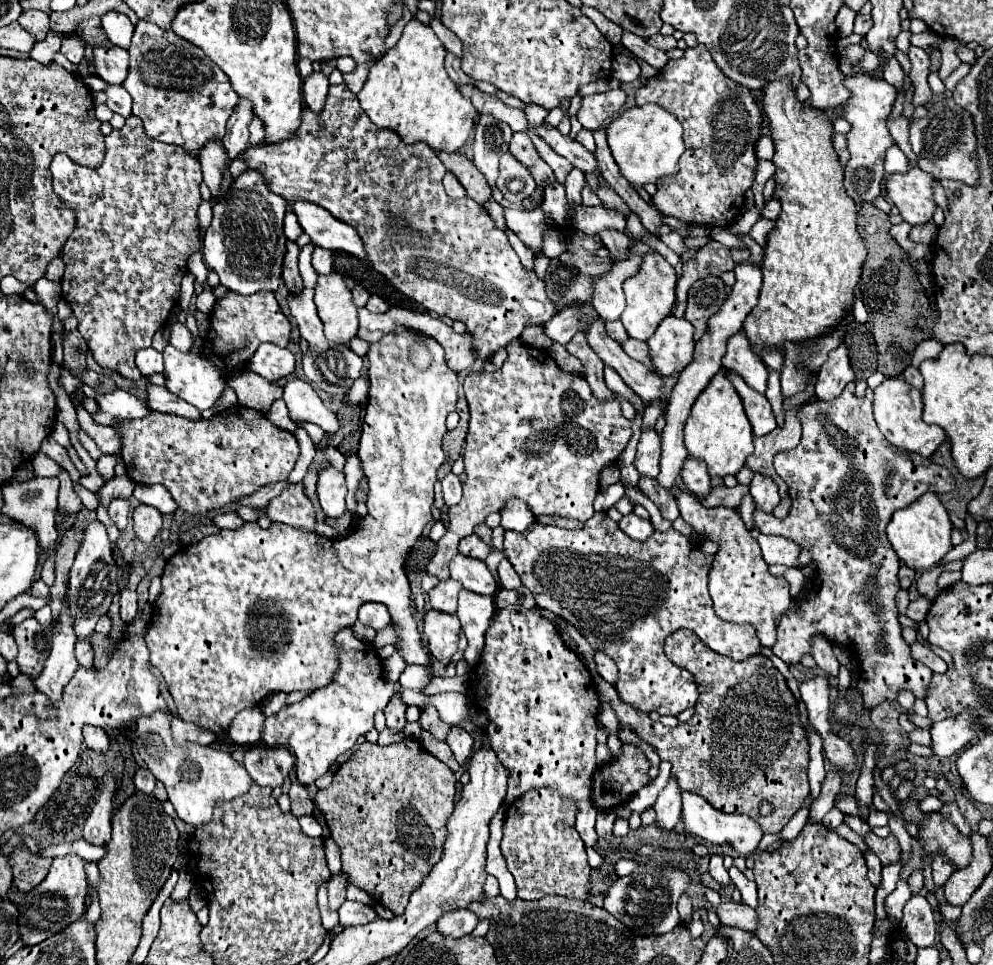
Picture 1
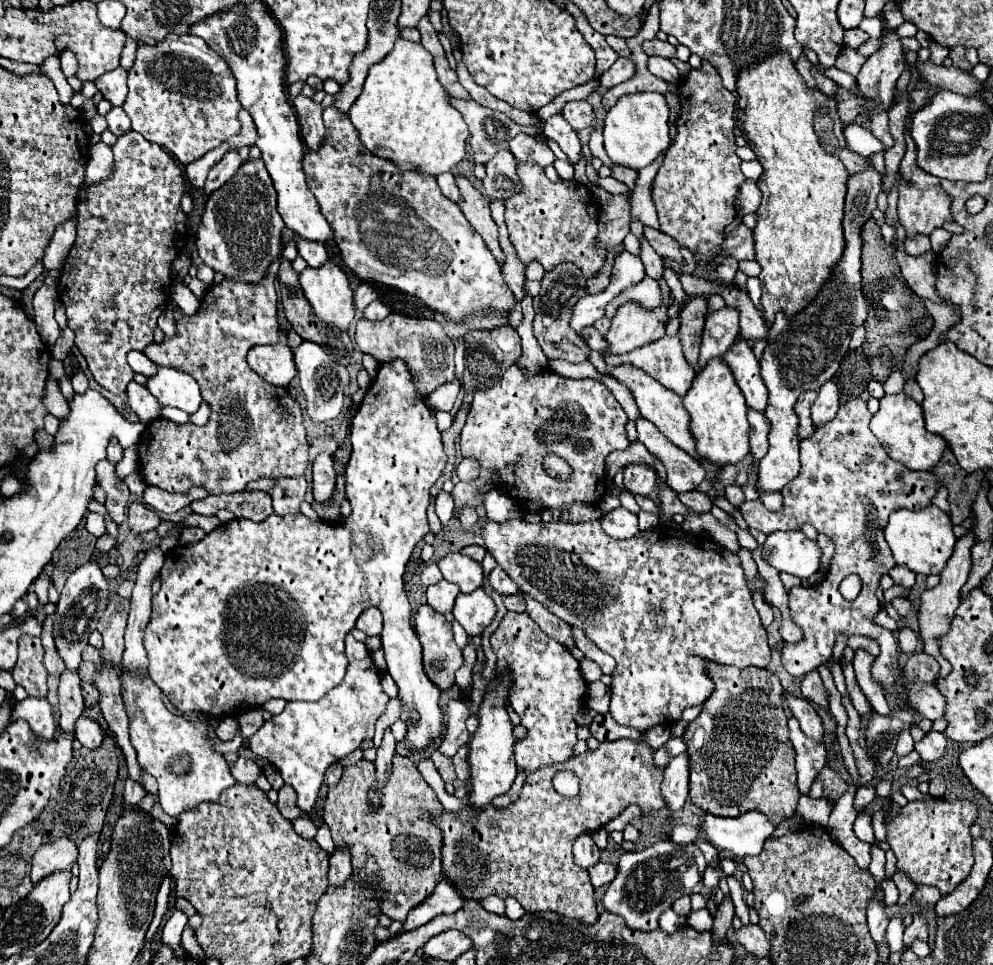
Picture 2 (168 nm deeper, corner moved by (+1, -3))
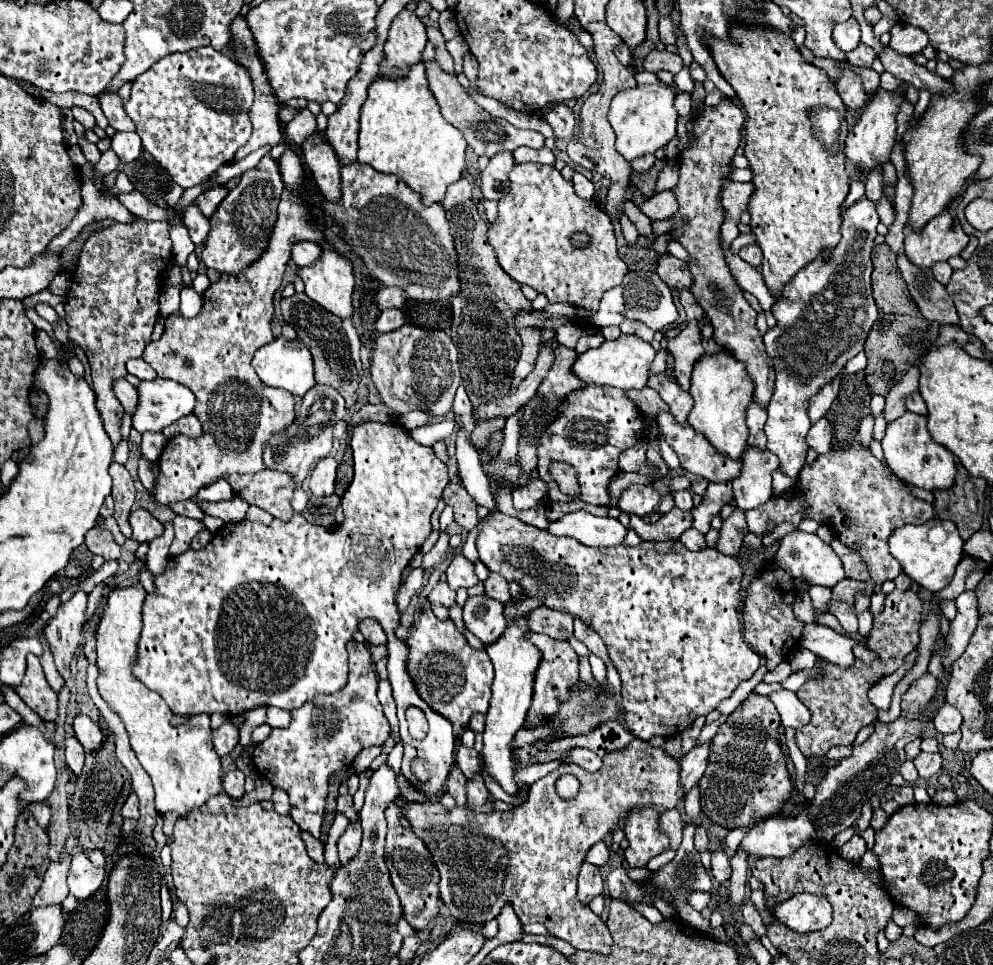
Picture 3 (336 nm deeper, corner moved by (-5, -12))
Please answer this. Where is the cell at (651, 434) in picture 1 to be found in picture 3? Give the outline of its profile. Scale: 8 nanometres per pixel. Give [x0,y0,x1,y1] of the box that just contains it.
[618,485,660,517]

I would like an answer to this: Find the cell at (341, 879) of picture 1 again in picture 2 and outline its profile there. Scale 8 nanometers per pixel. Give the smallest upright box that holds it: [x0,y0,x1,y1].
[328,846,352,886]

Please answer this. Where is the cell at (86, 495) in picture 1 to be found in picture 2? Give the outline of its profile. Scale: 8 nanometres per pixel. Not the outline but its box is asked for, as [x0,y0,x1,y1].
[84,512,108,538]

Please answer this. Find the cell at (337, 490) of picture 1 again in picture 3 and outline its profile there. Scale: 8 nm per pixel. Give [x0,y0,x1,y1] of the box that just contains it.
[310,457,338,499]

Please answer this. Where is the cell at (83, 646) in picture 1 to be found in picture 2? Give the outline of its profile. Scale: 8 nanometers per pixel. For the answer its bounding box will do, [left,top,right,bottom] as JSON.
[58,670,84,734]

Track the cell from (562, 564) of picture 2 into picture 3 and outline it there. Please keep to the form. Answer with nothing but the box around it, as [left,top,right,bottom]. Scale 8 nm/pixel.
[476,511,762,741]

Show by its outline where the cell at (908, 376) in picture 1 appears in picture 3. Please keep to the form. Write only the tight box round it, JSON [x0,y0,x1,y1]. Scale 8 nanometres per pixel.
[906,393,926,415]

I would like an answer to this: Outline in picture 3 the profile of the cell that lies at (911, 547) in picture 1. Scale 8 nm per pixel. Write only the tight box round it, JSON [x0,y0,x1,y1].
[888,519,964,593]

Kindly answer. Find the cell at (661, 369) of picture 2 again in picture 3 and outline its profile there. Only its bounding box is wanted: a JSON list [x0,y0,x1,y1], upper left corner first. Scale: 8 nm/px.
[646,371,694,423]

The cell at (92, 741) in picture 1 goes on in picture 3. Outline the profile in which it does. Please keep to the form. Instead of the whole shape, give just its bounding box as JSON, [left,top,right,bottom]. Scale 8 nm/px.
[72,713,104,751]

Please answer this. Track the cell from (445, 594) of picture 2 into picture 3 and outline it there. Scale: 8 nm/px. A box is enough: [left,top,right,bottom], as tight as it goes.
[428,581,456,607]

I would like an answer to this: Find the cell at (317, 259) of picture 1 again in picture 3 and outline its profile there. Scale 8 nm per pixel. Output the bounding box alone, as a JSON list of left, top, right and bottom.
[292,243,320,267]

